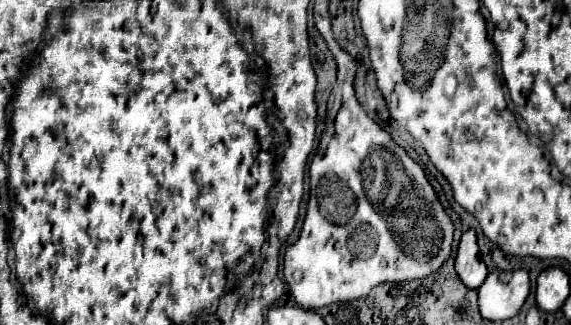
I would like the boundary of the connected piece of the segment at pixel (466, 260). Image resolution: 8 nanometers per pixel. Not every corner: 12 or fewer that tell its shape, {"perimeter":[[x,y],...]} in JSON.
{"perimeter":[[475,229],[463,233],[455,269],[469,289],[485,281]]}

